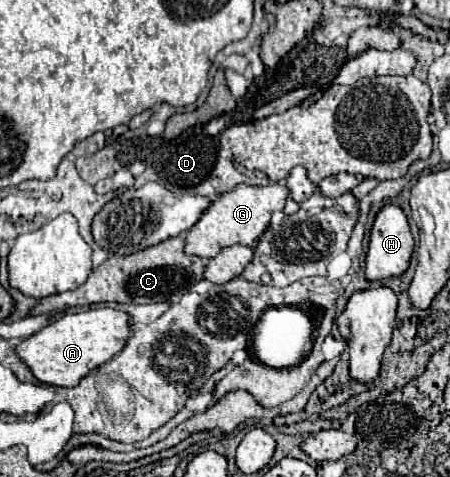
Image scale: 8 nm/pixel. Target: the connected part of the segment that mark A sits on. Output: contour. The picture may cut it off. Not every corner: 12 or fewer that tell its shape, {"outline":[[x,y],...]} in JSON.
{"outline":[[130,314],[56,318],[16,352],[40,382],[76,386],[122,352]]}

